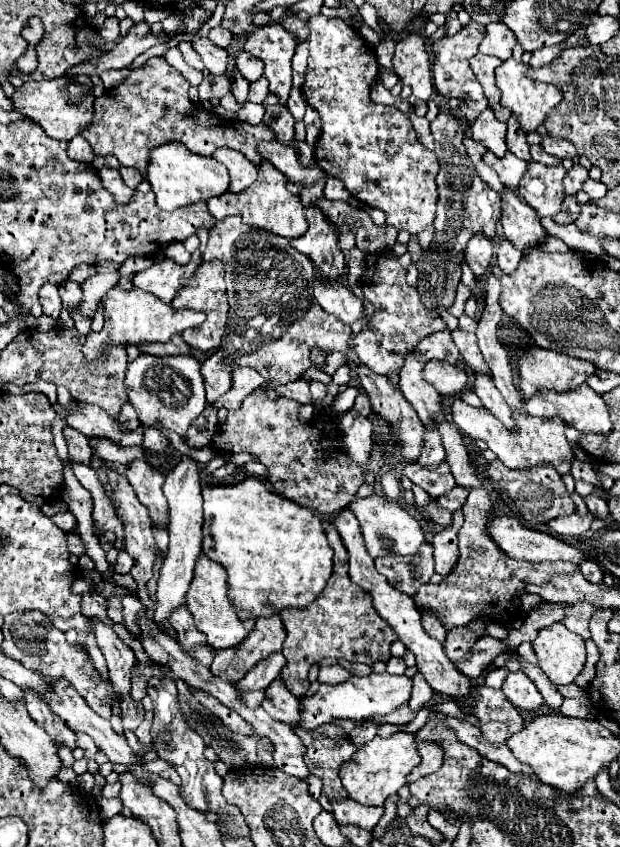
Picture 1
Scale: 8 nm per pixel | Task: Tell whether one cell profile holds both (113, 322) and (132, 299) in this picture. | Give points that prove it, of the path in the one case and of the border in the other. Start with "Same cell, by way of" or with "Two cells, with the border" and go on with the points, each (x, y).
Same cell, by way of (125, 311)

